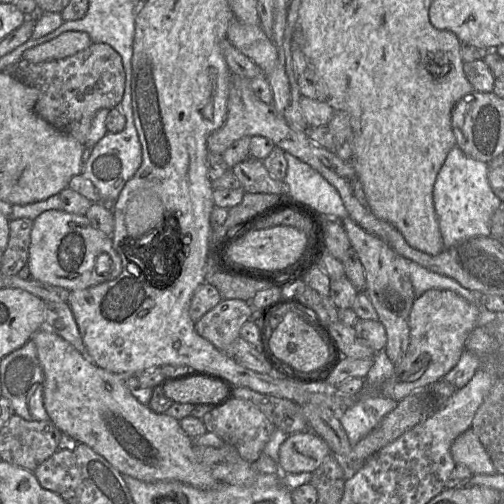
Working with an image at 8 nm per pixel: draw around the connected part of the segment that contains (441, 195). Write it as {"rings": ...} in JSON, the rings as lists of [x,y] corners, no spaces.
{"rings":[[[454,146],[440,168],[433,188],[433,203],[444,248],[454,247],[473,237],[490,236],[491,218],[503,203],[490,186],[488,164],[468,157]]]}

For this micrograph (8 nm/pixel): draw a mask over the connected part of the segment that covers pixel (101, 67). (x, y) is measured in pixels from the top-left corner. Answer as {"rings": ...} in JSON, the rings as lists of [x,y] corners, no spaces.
{"rings":[[[92,43],[88,48],[75,55],[42,63],[32,63],[21,59],[5,67],[2,71],[38,91],[35,112],[57,130],[75,138],[84,145],[95,114],[101,109],[113,109],[123,99],[126,74],[120,54],[105,43]]]}

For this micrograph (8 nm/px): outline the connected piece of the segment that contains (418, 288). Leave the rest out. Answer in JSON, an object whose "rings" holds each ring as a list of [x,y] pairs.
{"rings":[[[406,259],[406,263],[415,298],[430,289],[450,290],[467,301],[480,306],[482,294],[466,289],[454,279],[432,272],[416,262]]]}

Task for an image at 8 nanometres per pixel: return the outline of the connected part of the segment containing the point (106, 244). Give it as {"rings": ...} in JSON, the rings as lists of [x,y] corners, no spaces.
{"rings":[[[47,210],[33,220],[27,266],[30,278],[69,291],[85,289],[117,278],[122,272],[121,258],[113,248],[111,235],[93,228],[85,215]]]}

